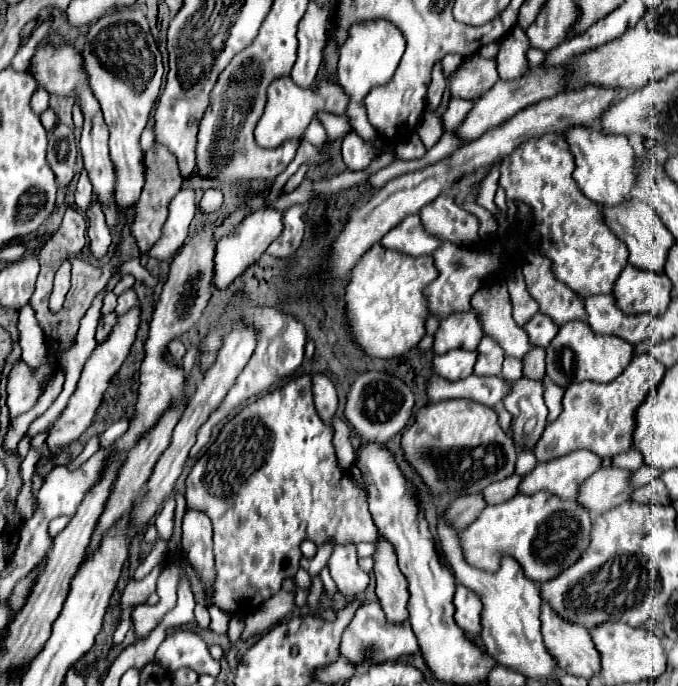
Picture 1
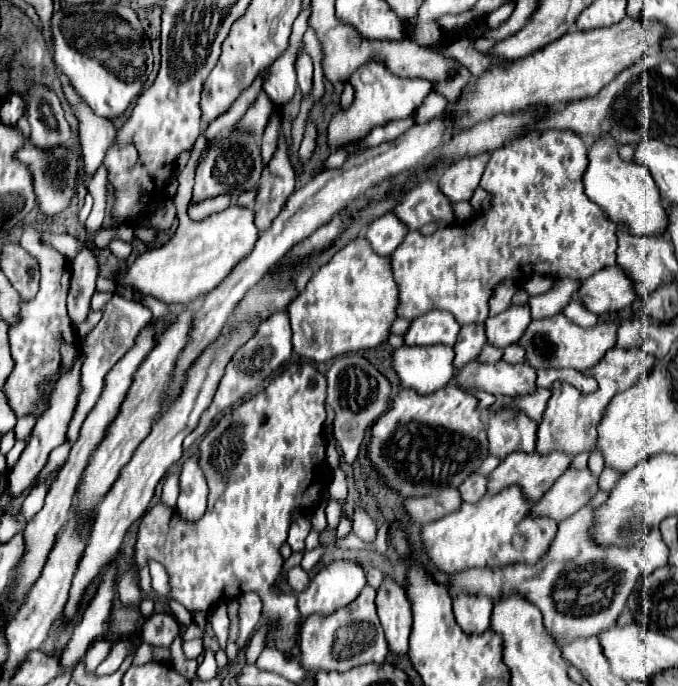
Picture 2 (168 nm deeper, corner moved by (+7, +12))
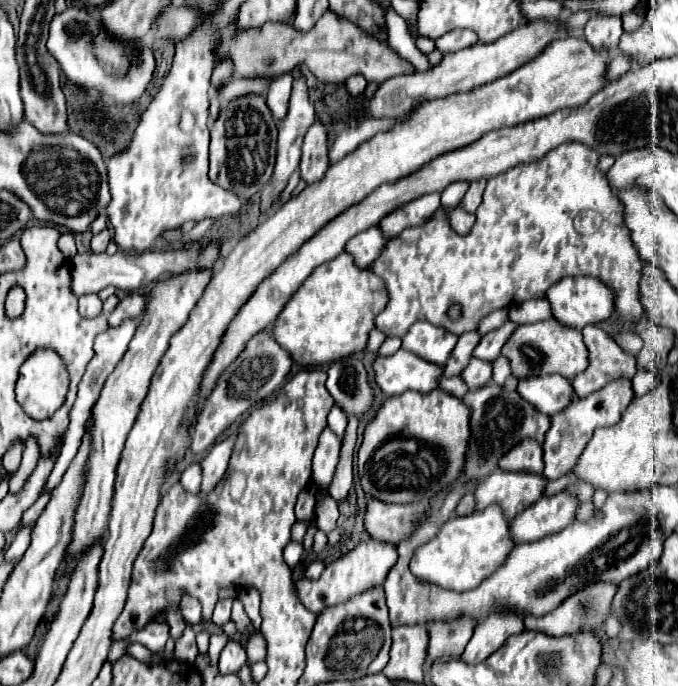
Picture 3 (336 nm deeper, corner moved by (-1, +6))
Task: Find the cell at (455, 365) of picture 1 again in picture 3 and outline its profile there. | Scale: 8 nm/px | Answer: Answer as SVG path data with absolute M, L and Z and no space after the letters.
M398 350L392 356L378 356L374 360L374 382L386 396L398 396L406 390L430 392L438 388L438 378L442 376L442 368L430 362L422 362L422 358Z

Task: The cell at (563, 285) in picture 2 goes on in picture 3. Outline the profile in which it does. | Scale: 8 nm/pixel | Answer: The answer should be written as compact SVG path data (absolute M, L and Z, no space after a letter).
M538 298L538 300L528 300L520 306L512 306L508 310L508 320L514 324L532 324L532 322L540 322L540 320L548 320L552 318L550 306L546 298Z

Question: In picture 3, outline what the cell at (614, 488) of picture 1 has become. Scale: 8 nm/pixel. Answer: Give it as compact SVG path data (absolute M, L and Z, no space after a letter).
M566 492L550 498L540 498L508 524L510 538L514 544L524 544L560 532L574 520L576 508L576 500Z

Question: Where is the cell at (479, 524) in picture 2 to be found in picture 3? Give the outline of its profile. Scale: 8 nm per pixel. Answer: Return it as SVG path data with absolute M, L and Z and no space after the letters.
M488 506L482 512L450 518L430 542L416 548L410 560L410 570L416 578L436 582L448 590L464 592L476 588L484 578L488 578L512 548L514 544L508 538L508 520L502 516L500 506Z

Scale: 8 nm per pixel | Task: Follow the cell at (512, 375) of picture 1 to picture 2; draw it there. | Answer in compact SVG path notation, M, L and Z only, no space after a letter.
M486 344L484 346L484 352L478 356L478 360L480 362L486 362L486 364L496 364L496 362L502 360L502 356L504 356L504 350L502 348L496 348L492 344Z

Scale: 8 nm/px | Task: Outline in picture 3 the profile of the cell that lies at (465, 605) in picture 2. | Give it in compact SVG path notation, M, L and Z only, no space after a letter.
M488 618L488 622L474 626L474 634L460 658L466 664L484 662L494 652L498 652L510 636L520 634L524 630L526 628L522 618Z

